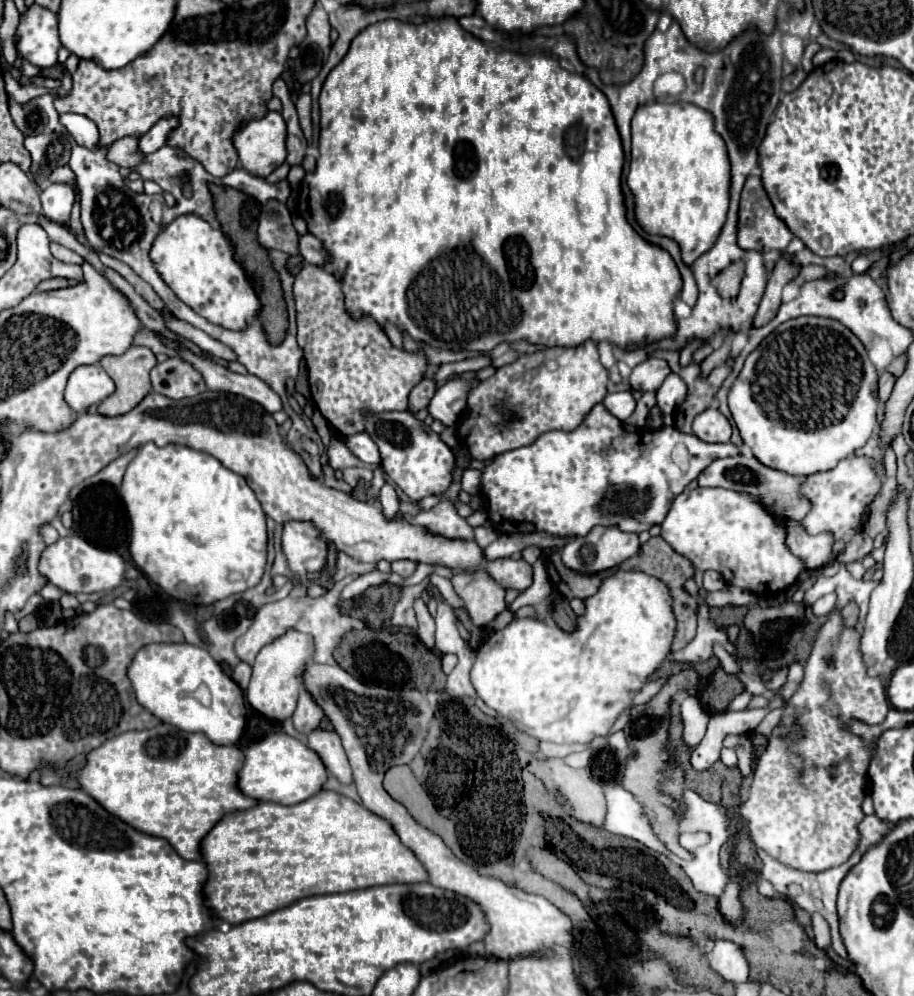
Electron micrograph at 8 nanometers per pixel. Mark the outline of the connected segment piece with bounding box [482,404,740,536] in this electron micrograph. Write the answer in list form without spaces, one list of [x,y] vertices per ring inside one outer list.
[[[598,404],[598,406],[592,408],[592,412],[588,414],[588,418],[576,430],[572,430],[572,432],[548,432],[548,434],[542,434],[530,446],[522,446],[522,448],[516,448],[516,450],[510,450],[506,454],[496,456],[494,462],[484,468],[484,474],[482,474],[482,492],[488,498],[488,514],[490,514],[490,520],[492,520],[494,528],[498,532],[506,532],[506,534],[522,532],[522,534],[528,534],[528,532],[534,532],[536,530],[536,532],[548,532],[552,536],[586,536],[594,526],[600,524],[600,526],[620,526],[620,530],[624,530],[624,532],[640,534],[644,530],[650,530],[650,526],[654,526],[654,524],[662,524],[664,516],[668,514],[668,510],[672,506],[672,500],[694,478],[698,478],[698,474],[706,466],[710,466],[710,462],[714,462],[716,458],[736,456],[738,452],[740,452],[738,446],[734,446],[732,442],[726,442],[726,444],[708,444],[708,442],[702,442],[700,438],[696,438],[694,434],[680,432],[674,426],[666,426],[666,428],[660,428],[660,430],[642,430],[640,434],[638,432],[624,432],[620,420],[614,418],[602,404]]]

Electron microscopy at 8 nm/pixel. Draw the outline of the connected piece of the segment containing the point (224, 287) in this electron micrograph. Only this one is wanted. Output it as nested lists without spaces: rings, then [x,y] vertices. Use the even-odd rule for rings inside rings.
[[[184,214],[166,224],[152,242],[150,260],[170,290],[208,322],[228,330],[246,330],[248,320],[258,318],[262,308],[260,298],[242,262],[234,258],[230,240],[220,228],[210,226],[200,216]]]

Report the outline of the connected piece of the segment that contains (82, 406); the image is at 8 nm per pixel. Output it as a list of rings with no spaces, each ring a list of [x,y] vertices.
[[[100,364],[76,368],[66,384],[64,400],[74,412],[86,412],[88,406],[100,404],[114,392],[114,382]]]

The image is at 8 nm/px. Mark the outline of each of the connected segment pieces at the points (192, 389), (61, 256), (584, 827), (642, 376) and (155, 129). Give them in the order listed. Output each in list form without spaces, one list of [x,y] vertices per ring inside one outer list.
[[[178,356],[168,358],[162,364],[156,364],[150,372],[150,382],[154,392],[174,400],[192,398],[206,390],[206,382],[202,374],[190,362]]]
[[[50,244],[50,250],[52,250],[52,254],[58,258],[58,260],[62,260],[62,262],[70,262],[70,264],[82,264],[84,262],[84,258],[82,256],[78,256],[76,252],[72,252],[72,250],[68,250],[68,248],[64,248],[64,246],[58,246],[58,244]]]
[[[566,816],[566,822],[570,824],[570,828],[580,834],[580,838],[584,842],[588,842],[590,846],[594,848],[620,848],[620,846],[642,846],[640,842],[636,840],[630,840],[630,838],[622,838],[622,836],[616,836],[616,834],[608,834],[608,830],[604,828],[596,828],[596,826],[590,826],[590,824],[584,824],[584,822],[578,822],[570,816]]]
[[[648,358],[642,364],[638,364],[636,368],[632,368],[632,374],[628,378],[630,386],[634,390],[658,390],[658,386],[664,382],[664,378],[670,374],[670,366],[666,360],[660,358]]]
[[[164,116],[160,118],[142,138],[140,138],[140,152],[144,154],[152,154],[156,150],[160,150],[162,146],[166,146],[168,136],[172,130],[178,128],[178,116]]]

